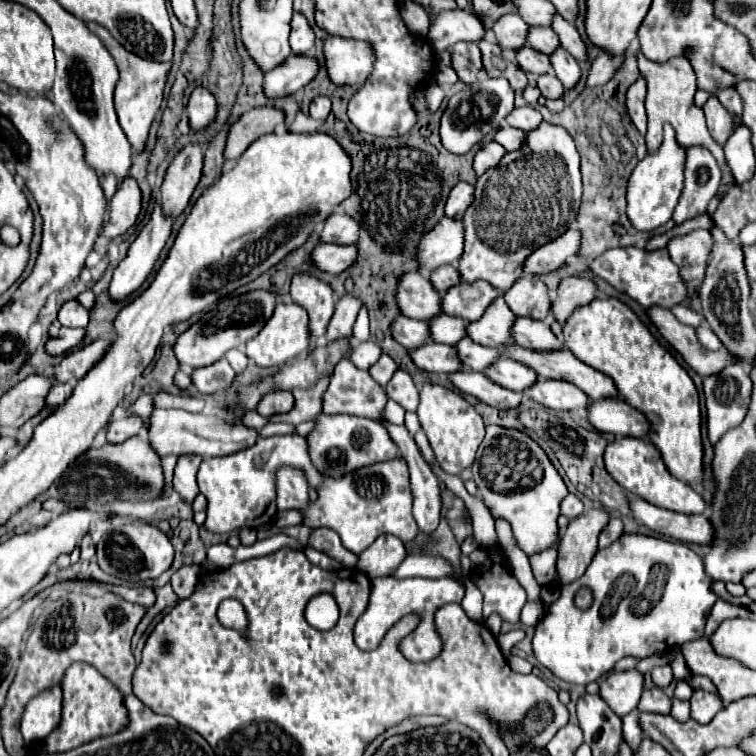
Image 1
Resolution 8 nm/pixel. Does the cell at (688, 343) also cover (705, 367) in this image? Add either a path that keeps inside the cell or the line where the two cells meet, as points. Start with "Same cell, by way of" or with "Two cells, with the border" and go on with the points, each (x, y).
Same cell, by way of (692, 354)

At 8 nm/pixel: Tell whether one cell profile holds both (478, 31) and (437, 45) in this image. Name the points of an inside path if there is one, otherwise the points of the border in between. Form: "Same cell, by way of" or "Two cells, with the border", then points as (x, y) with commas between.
Same cell, by way of (440, 43)

